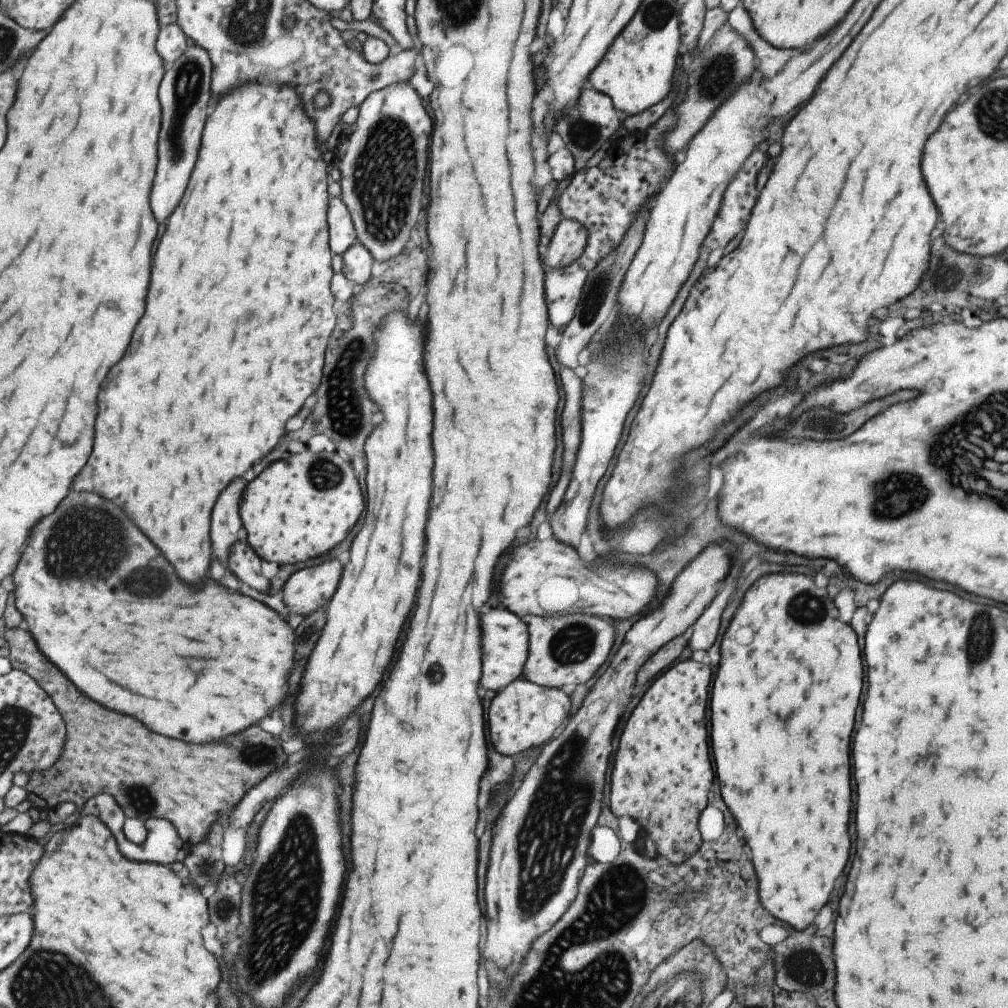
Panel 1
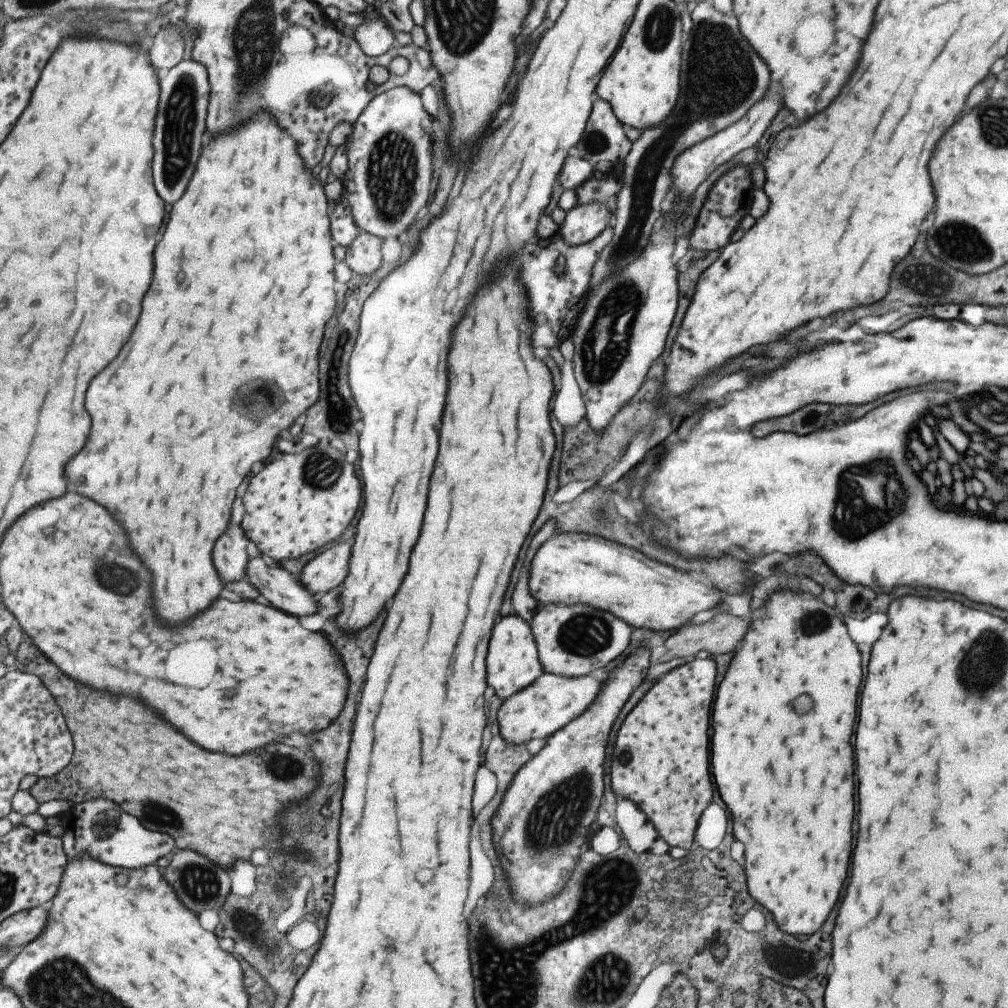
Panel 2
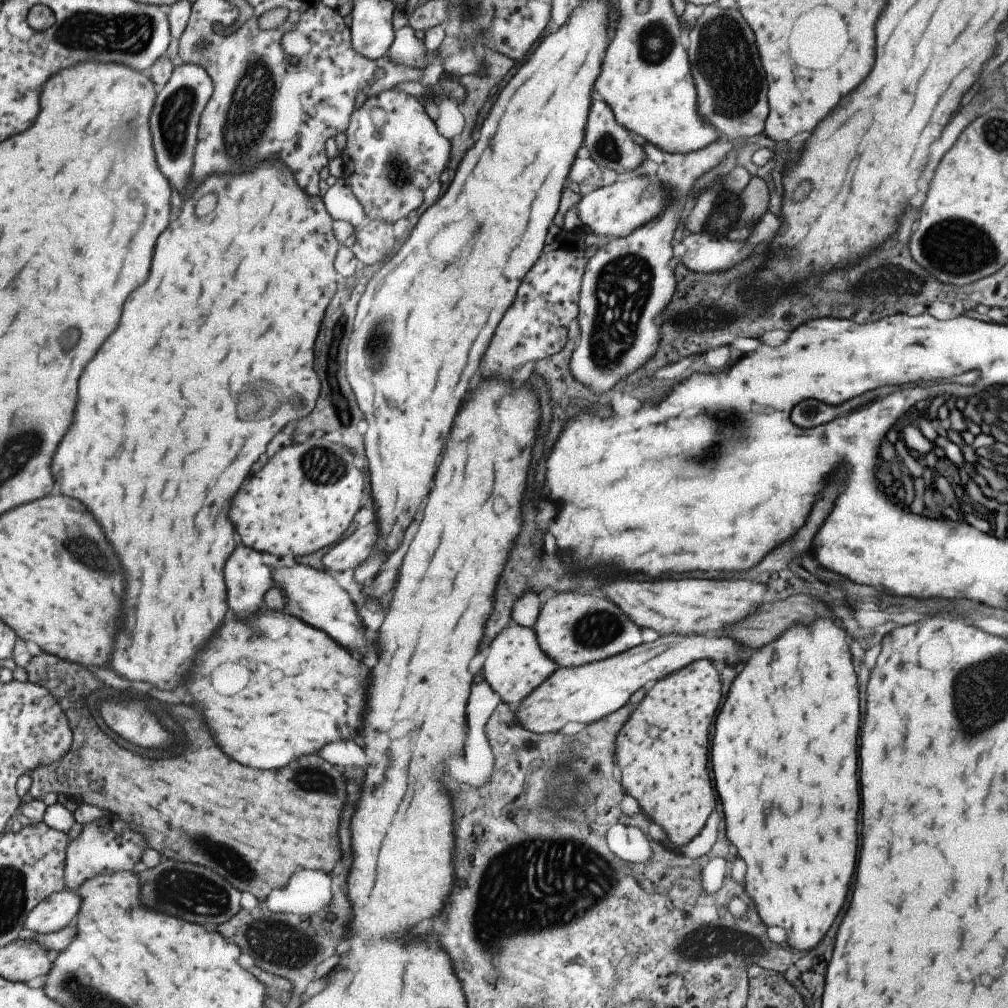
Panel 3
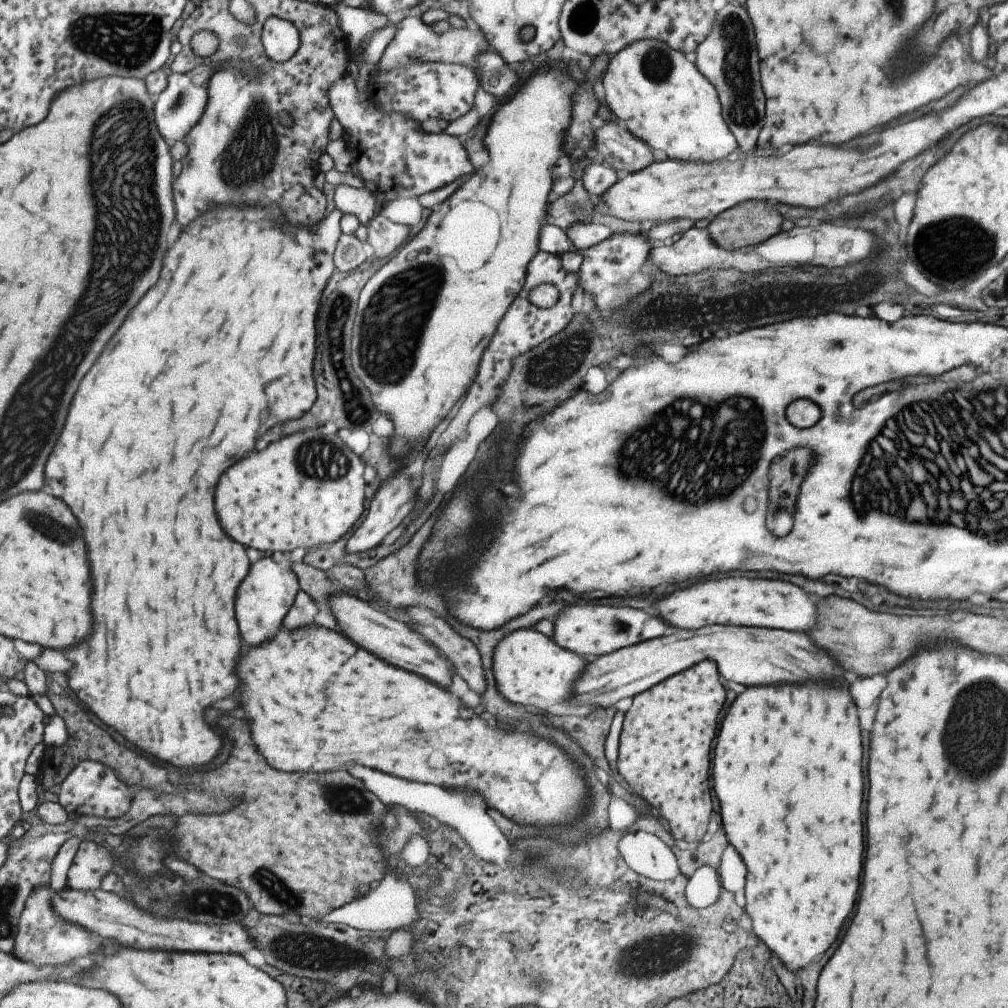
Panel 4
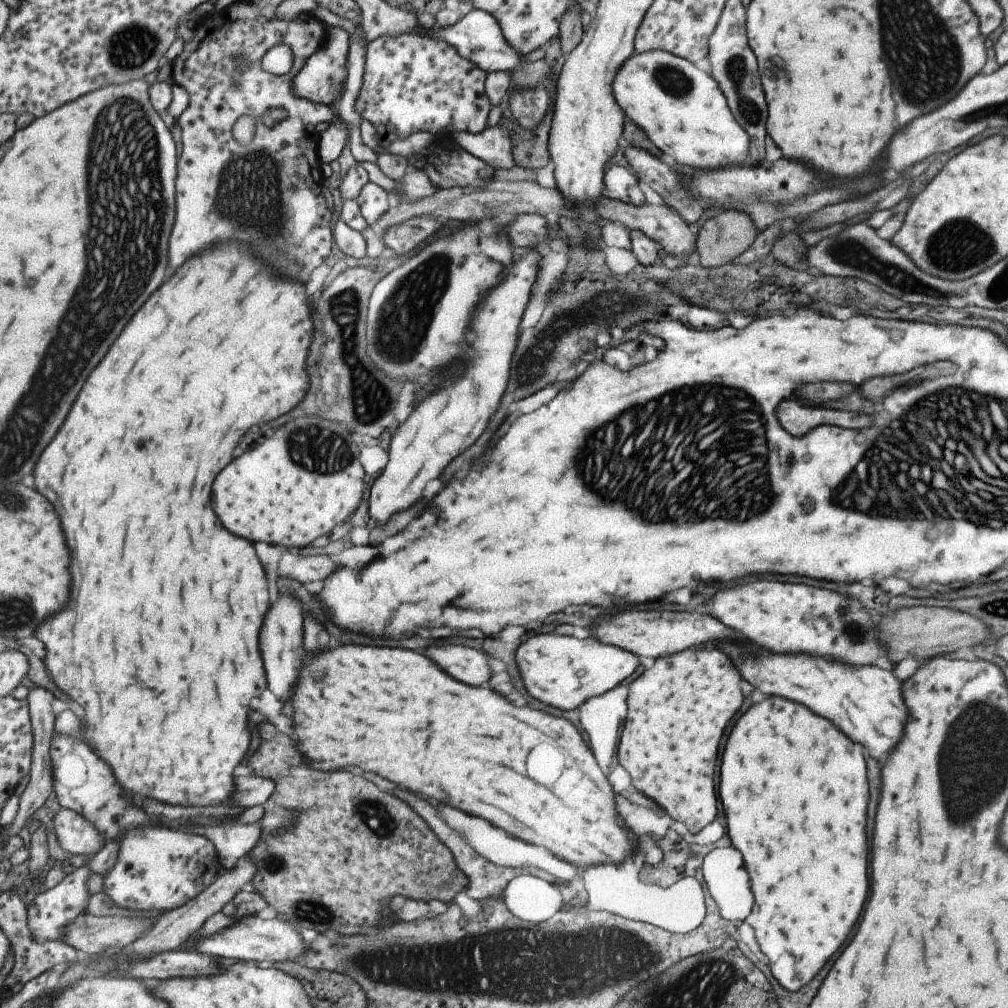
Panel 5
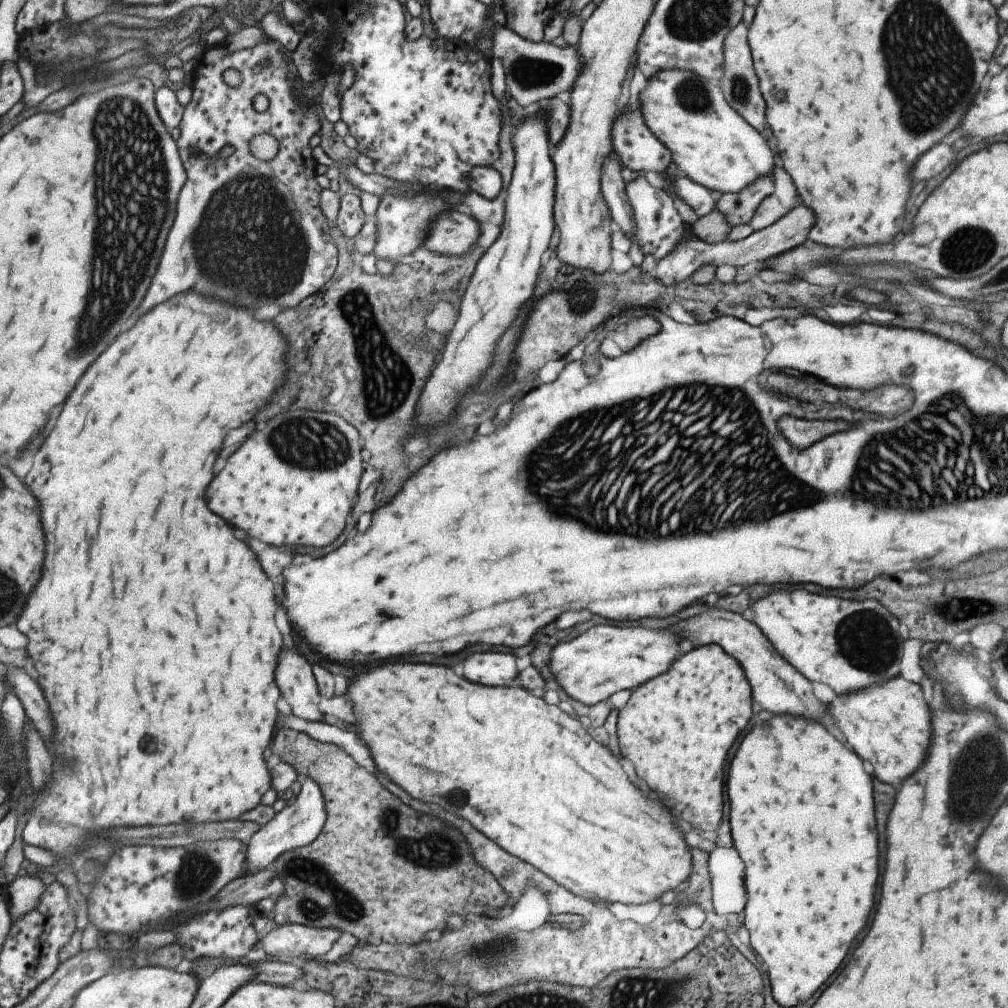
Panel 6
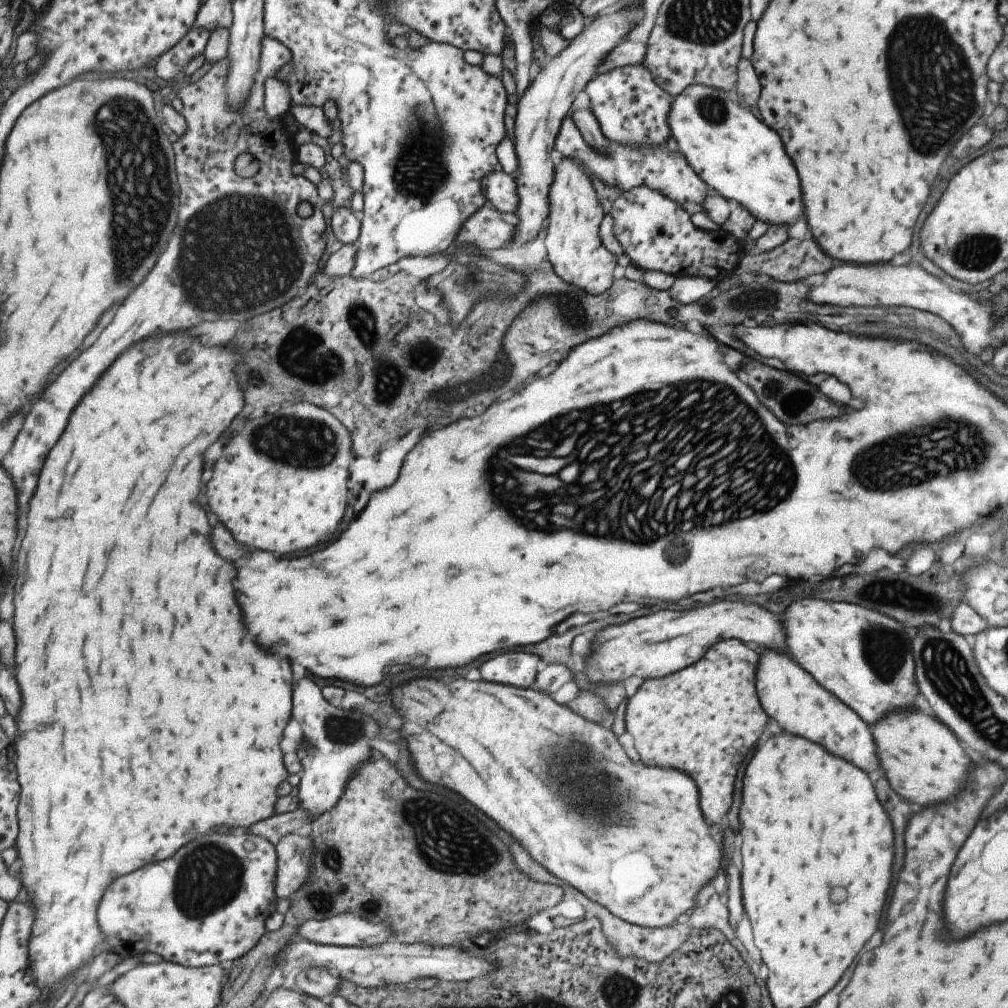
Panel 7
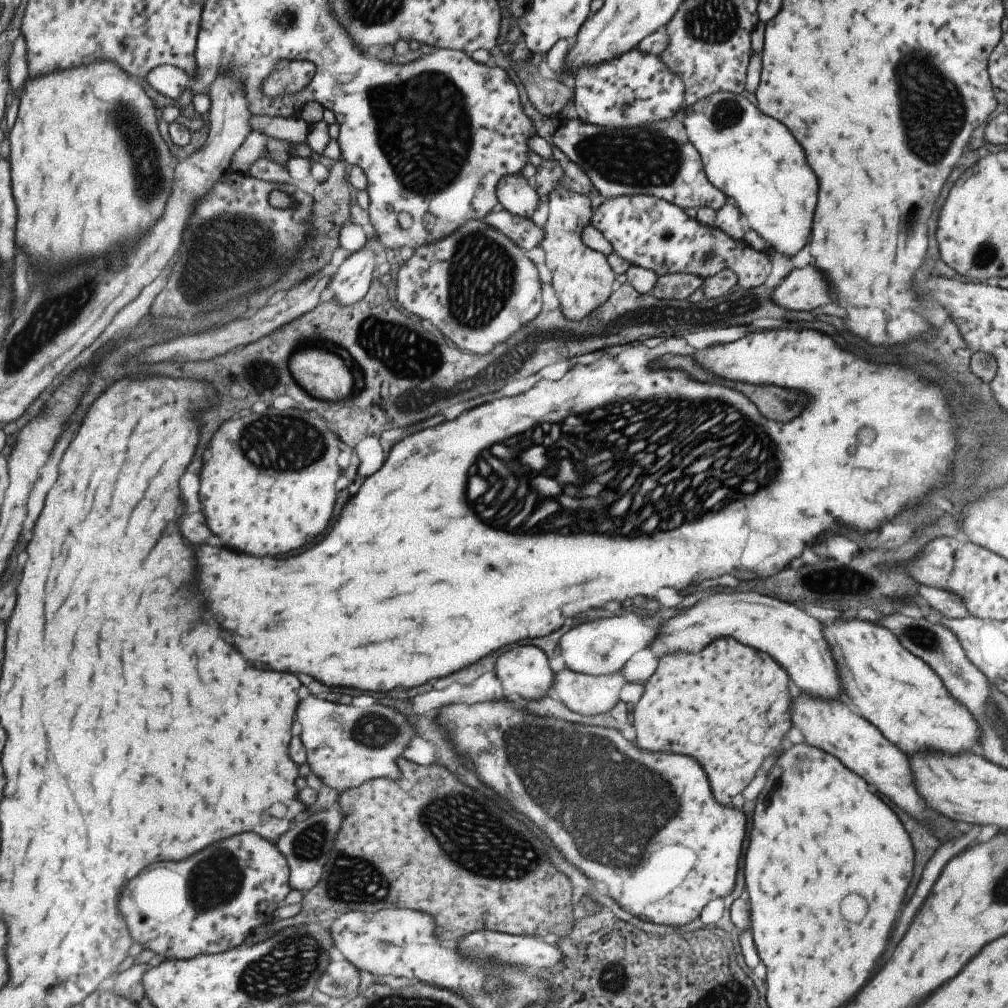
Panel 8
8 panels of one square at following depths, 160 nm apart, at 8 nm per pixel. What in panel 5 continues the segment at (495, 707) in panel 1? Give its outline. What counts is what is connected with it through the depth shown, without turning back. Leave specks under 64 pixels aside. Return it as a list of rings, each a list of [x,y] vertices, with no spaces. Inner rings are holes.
[[[731,640],[709,643],[720,652],[729,656],[737,674],[747,680],[753,688],[763,694],[777,694],[781,698],[799,702],[807,706],[811,712],[827,718],[833,726],[837,726],[845,736],[865,746],[867,754],[873,758],[885,758],[887,750],[895,746],[901,736],[905,722],[905,706],[903,706],[903,681],[893,676],[892,671],[877,666],[859,666],[839,664],[837,660],[819,660],[819,656],[783,656],[773,654],[757,644],[745,644],[745,648],[735,646]]]

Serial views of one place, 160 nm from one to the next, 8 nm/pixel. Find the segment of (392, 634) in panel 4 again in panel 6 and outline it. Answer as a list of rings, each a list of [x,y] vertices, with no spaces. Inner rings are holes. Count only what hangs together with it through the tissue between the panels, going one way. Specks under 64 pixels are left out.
[[[477,652],[469,654],[461,662],[461,676],[465,680],[473,680],[475,684],[487,686],[503,686],[509,682],[514,685],[518,670],[515,658],[505,652]]]

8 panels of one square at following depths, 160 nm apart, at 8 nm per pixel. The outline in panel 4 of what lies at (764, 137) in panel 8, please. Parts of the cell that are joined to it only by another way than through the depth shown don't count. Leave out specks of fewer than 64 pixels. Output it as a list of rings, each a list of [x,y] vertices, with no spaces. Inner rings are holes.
[[[639,39],[610,56],[602,75],[606,108],[625,128],[651,150],[665,152],[676,161],[714,161],[735,150],[736,140],[723,116],[715,87],[685,59],[682,52],[655,39]]]

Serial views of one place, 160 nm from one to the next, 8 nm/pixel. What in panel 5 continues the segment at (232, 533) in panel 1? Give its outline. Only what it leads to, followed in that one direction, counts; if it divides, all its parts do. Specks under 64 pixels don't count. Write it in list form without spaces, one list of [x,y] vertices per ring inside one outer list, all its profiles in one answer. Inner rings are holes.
[[[278,594],[275,604],[269,606],[263,626],[259,630],[259,654],[261,654],[261,664],[263,664],[265,680],[267,680],[265,686],[277,700],[285,700],[287,692],[291,692],[291,684],[295,682],[295,676],[299,670],[299,660],[303,656],[301,604],[295,596]]]

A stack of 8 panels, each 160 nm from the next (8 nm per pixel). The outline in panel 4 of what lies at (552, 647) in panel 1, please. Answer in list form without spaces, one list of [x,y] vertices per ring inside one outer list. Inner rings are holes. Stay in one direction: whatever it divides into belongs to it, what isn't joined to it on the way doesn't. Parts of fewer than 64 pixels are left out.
[[[573,604],[563,608],[555,620],[551,640],[562,649],[575,653],[583,658],[592,659],[615,652],[620,648],[631,646],[655,636],[668,635],[673,628],[665,621],[649,614],[643,610],[633,610],[627,606],[601,606],[601,604]]]

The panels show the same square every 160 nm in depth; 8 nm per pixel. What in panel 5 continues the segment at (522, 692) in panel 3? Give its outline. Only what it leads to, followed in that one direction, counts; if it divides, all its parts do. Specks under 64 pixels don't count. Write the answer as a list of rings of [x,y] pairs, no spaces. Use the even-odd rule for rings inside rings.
[[[537,634],[527,638],[512,654],[524,691],[544,705],[568,711],[585,700],[599,696],[634,677],[641,670],[637,656],[625,648],[603,644],[597,638],[571,638],[557,634]]]

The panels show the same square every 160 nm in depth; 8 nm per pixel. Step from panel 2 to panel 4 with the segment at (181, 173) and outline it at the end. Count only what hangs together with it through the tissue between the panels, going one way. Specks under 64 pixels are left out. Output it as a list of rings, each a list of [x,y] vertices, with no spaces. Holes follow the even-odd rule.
[[[199,65],[191,71],[171,73],[166,76],[166,85],[152,103],[153,122],[157,132],[167,144],[173,144],[182,138],[191,130],[191,127],[199,120],[200,114],[206,104],[206,88],[210,74],[219,65],[211,66]]]

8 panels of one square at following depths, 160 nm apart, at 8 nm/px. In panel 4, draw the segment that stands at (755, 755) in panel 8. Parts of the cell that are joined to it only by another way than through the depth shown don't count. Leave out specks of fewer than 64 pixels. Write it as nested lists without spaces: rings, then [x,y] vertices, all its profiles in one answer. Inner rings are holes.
[[[710,660],[699,661],[651,688],[636,694],[631,706],[624,712],[622,729],[618,737],[616,770],[631,786],[633,794],[655,808],[665,821],[668,832],[682,846],[695,845],[705,834],[707,822],[713,816],[709,794],[709,748],[715,738],[717,718],[725,700],[725,690],[717,682],[717,665]]]

